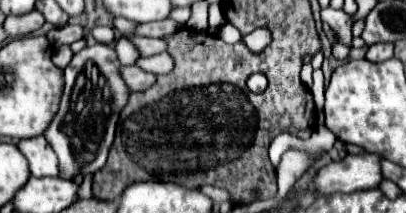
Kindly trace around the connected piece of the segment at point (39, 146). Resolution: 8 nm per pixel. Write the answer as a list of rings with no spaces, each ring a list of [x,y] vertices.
[[[42,135],[18,141],[18,149],[28,159],[30,175],[54,177],[58,173],[58,159]]]

